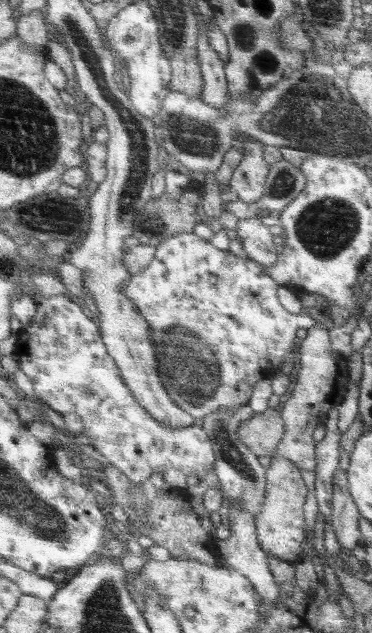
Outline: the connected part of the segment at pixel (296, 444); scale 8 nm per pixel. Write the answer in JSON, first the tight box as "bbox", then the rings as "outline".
{"bbox":[276,328,348,470],"outline":[[[310,328],[306,338],[300,343],[297,351],[300,367],[297,372],[297,383],[290,398],[282,400],[282,413],[287,431],[284,439],[277,445],[276,453],[280,457],[289,459],[300,469],[314,470],[317,466],[315,456],[316,441],[313,439],[317,425],[325,423],[331,409],[338,409],[342,405],[343,395],[348,391],[347,358],[331,347],[329,330]]]}

